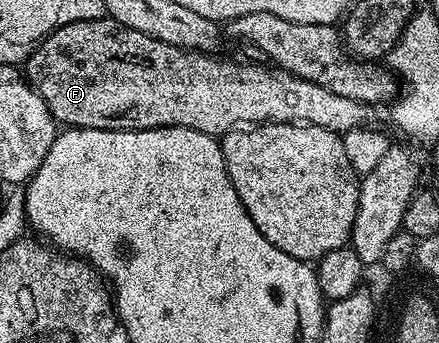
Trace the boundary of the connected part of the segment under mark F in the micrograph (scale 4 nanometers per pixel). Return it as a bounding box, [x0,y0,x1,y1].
[26,18,373,137]

